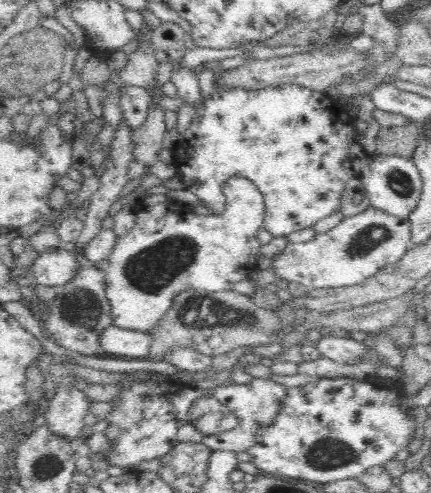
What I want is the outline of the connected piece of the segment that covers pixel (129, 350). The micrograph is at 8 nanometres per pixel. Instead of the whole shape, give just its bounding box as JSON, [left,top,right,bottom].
[100,327,152,358]

